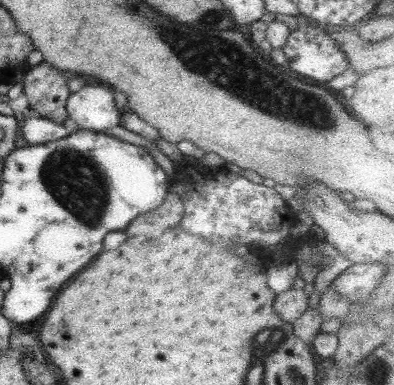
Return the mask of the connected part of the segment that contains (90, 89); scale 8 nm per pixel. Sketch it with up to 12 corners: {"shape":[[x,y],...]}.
{"shape":[[86,84],[65,107],[75,129],[102,133],[123,111],[103,84]]}

